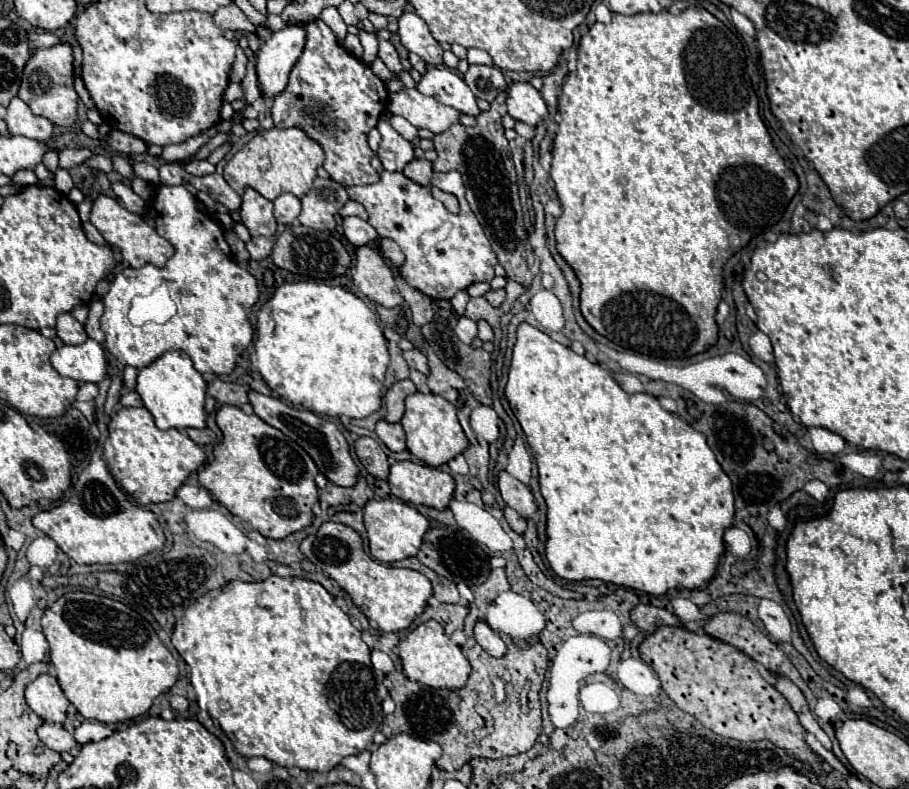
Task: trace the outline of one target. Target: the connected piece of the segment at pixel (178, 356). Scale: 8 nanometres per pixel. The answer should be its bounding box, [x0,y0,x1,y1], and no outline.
[136,350,206,430]

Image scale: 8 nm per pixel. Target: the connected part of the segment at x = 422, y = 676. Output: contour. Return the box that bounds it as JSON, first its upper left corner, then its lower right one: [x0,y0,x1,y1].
[398,620,470,690]

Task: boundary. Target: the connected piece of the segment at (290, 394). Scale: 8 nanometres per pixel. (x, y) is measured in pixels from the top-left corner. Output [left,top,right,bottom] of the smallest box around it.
[249,280,388,418]

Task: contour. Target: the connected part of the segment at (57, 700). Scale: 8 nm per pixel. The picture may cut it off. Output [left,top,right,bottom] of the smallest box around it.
[26,674,70,722]

